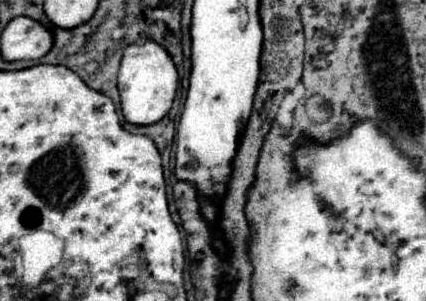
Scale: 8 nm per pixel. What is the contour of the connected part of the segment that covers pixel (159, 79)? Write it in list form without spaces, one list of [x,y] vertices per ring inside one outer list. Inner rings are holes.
[[[156,41],[128,45],[118,71],[118,91],[122,99],[122,113],[128,123],[152,125],[160,121],[170,111],[178,91],[178,69],[170,53],[166,53],[166,49]]]

